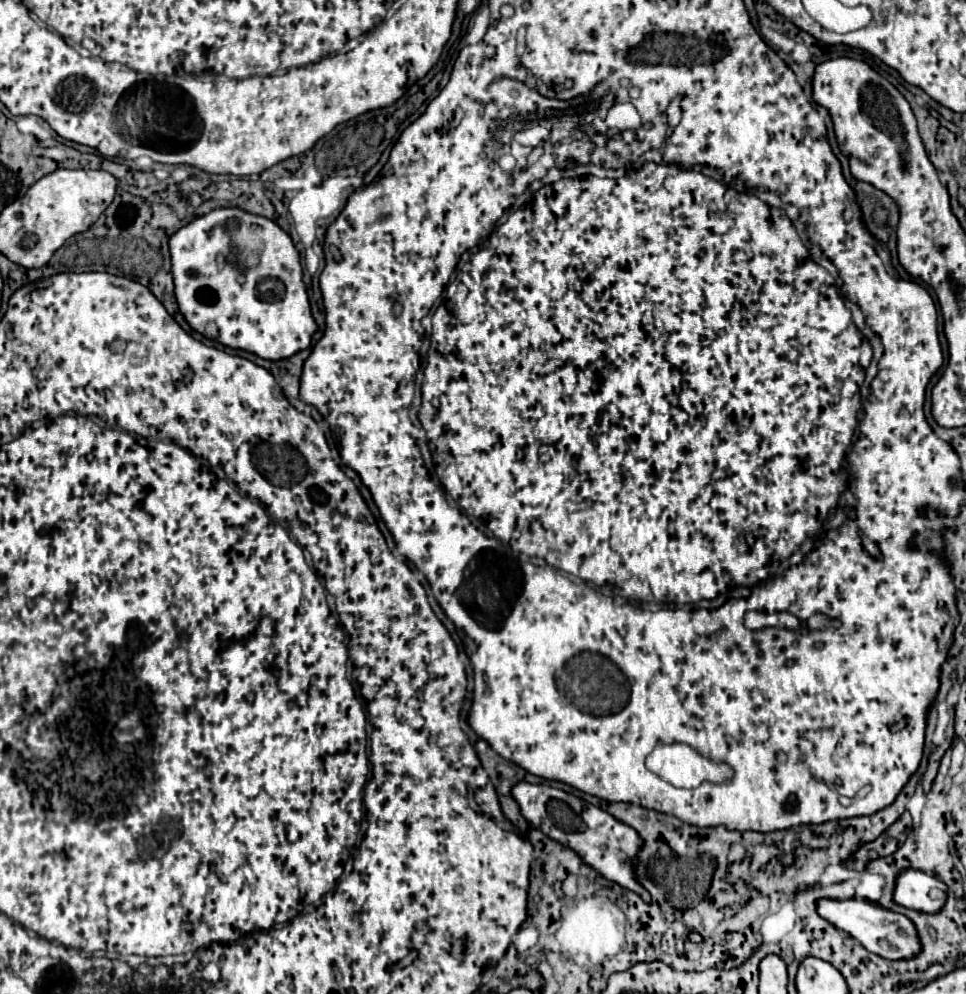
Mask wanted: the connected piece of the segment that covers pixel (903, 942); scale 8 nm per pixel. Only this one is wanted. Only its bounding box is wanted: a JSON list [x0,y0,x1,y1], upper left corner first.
[817,899,921,961]

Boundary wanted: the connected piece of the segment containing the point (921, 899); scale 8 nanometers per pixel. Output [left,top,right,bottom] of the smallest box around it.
[893,869,947,915]

